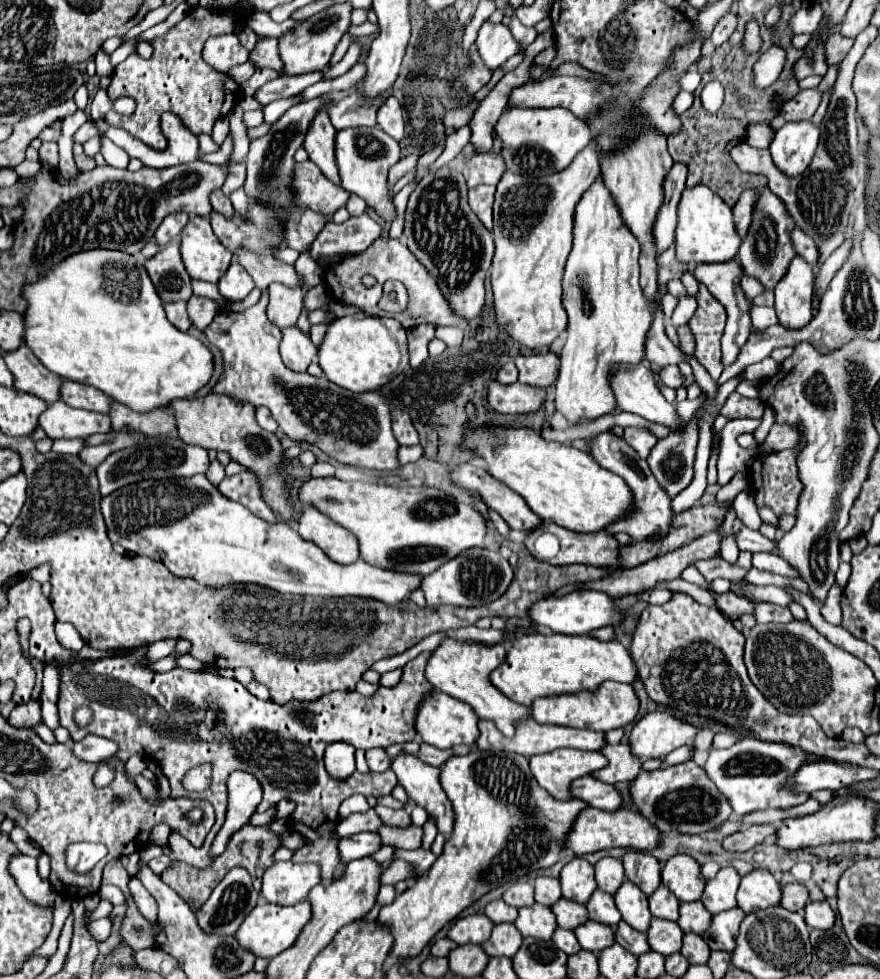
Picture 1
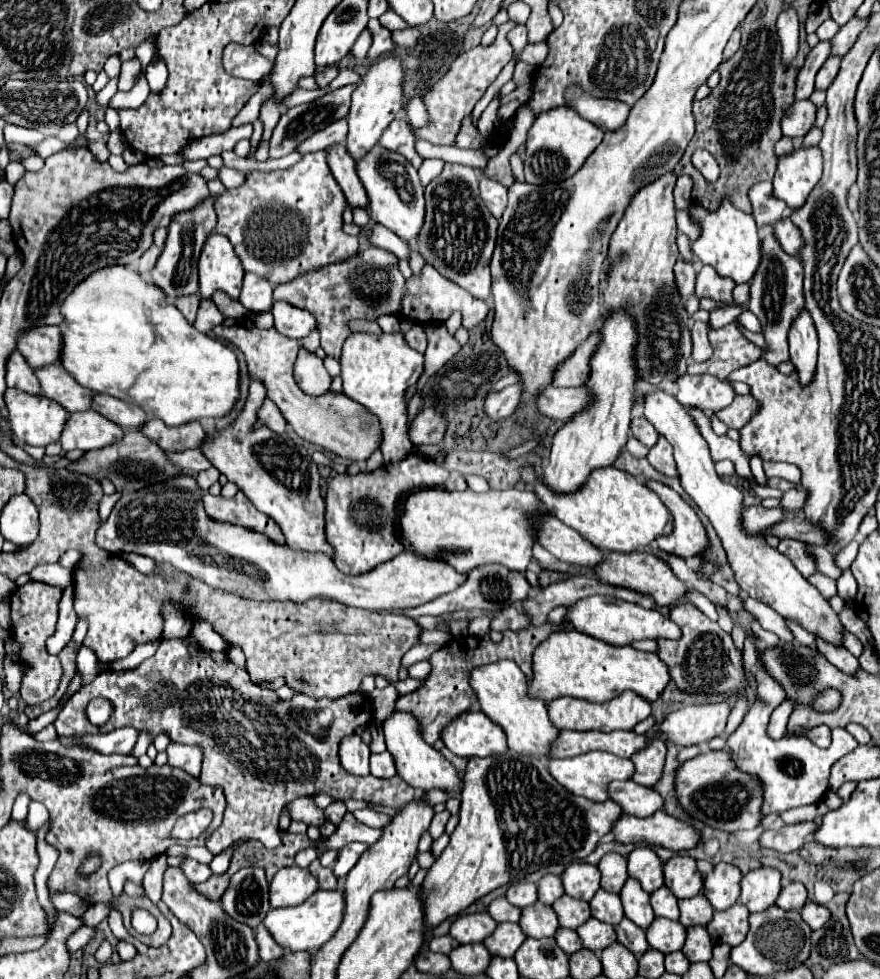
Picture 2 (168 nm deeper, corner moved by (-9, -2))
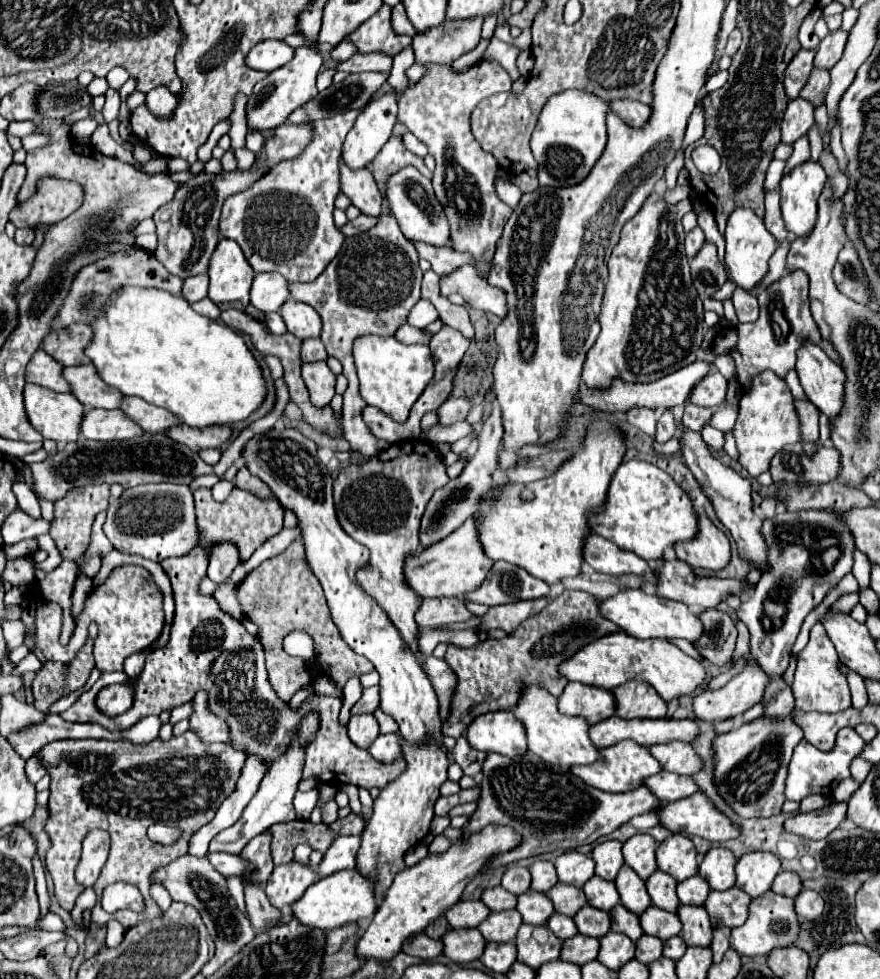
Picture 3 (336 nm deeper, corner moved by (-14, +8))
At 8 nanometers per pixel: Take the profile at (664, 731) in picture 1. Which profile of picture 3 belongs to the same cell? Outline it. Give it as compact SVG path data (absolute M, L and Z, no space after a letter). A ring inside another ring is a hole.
M757 662L749 664L717 690L705 690L693 698L693 712L701 720L727 720L743 714L763 700L763 692L771 678L759 668Z

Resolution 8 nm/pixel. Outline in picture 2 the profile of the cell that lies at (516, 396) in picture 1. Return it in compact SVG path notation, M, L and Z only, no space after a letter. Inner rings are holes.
M546 386L534 396L534 404L538 412L556 420L570 420L572 414L582 410L590 400L590 392L586 388L554 388Z

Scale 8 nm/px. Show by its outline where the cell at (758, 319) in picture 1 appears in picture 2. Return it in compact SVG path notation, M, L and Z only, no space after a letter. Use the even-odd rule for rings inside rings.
M738 304L728 306L728 308L726 308L726 306L714 308L714 310L710 312L710 324L712 324L712 328L720 328L720 326L736 320L738 314L742 314L742 312L746 312L746 306L738 306Z

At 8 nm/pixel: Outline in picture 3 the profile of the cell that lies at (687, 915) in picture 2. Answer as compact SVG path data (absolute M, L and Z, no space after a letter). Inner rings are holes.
M691 876L689 880L677 884L677 896L679 896L681 904L703 906L703 902L709 896L709 884L701 876Z

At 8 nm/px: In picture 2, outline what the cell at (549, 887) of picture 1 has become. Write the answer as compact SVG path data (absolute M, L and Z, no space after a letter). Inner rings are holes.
M546 874L540 882L538 882L538 900L542 904L554 904L556 898L564 896L564 886L562 880L554 874Z

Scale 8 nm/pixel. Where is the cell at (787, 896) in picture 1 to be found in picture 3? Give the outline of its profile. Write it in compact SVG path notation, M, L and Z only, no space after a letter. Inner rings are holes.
M779 872L777 878L773 880L773 886L771 886L771 890L775 894L783 894L789 898L795 898L801 892L801 888L803 888L801 878L795 872Z

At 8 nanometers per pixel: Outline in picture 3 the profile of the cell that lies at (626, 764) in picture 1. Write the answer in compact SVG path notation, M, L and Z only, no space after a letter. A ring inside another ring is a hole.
M667 742L649 748L651 754L663 764L663 770L677 774L695 774L703 768L701 756L687 742Z

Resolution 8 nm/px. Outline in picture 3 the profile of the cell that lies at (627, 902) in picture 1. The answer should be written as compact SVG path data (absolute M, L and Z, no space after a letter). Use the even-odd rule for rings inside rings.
M623 866L619 870L619 874L615 878L615 886L617 886L617 892L619 892L621 902L633 914L639 916L639 914L643 914L651 906L649 894L645 890L645 882L631 868Z

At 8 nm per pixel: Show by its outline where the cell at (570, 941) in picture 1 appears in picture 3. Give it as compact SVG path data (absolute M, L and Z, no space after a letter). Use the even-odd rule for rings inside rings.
M551 914L547 920L547 928L559 938L559 940L567 940L571 936L577 934L577 926L573 922L573 918L567 918L563 914Z

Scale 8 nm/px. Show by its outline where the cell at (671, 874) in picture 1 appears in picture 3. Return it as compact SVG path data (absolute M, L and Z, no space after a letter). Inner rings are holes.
M683 834L665 838L657 848L657 868L671 874L677 882L697 874L697 852L693 842Z

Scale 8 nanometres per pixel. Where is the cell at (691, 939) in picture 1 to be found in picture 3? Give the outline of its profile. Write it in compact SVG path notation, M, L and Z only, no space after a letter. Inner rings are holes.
M679 906L677 916L683 924L679 936L683 938L683 942L687 946L709 946L711 944L711 924L709 924L709 916L707 910L703 906L695 908L695 906Z

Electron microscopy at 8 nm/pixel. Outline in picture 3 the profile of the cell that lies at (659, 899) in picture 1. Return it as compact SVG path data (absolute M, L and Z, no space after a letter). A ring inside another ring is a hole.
M655 870L647 880L645 880L645 886L647 886L647 892L651 896L651 902L663 910L669 910L669 912L677 912L679 908L679 898L675 894L675 886L677 886L677 880L671 878L669 874L661 872L661 870Z

